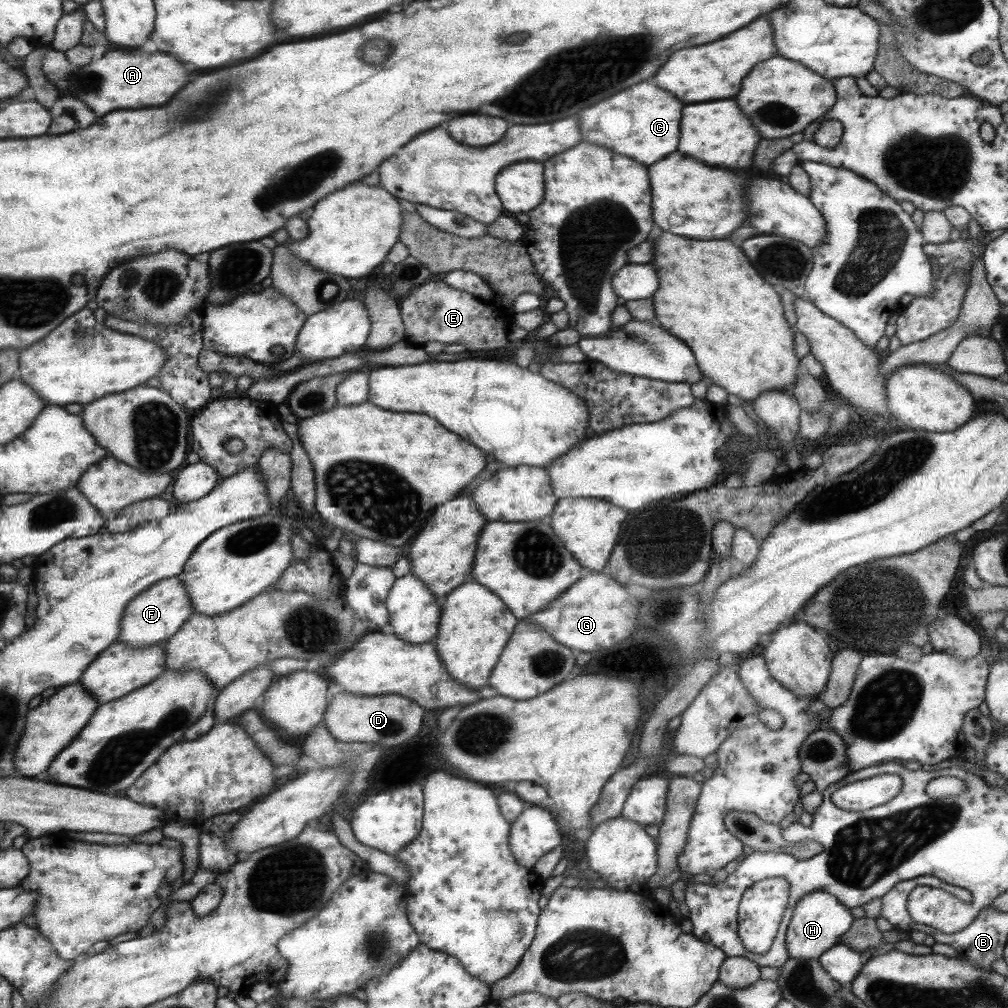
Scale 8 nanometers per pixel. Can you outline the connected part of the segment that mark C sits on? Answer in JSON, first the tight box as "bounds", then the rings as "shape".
{"bounds":[578,84,682,164],"shape":[[[636,84],[630,90],[624,90],[596,106],[586,108],[578,114],[580,128],[584,128],[584,138],[590,144],[602,145],[608,149],[616,148],[616,152],[624,152],[624,156],[632,156],[632,160],[640,160],[640,164],[654,164],[668,154],[676,152],[680,142],[680,116],[682,102],[676,100],[662,88],[654,84]]]}

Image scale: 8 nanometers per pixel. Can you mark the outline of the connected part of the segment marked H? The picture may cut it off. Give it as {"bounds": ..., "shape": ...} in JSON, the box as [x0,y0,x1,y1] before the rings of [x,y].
{"bounds":[787,891,854,959],"shape":[[[814,891],[804,895],[795,908],[791,924],[787,930],[787,949],[792,959],[819,959],[826,951],[832,950],[840,942],[840,937],[853,926],[854,916],[847,905],[826,891]]]}

